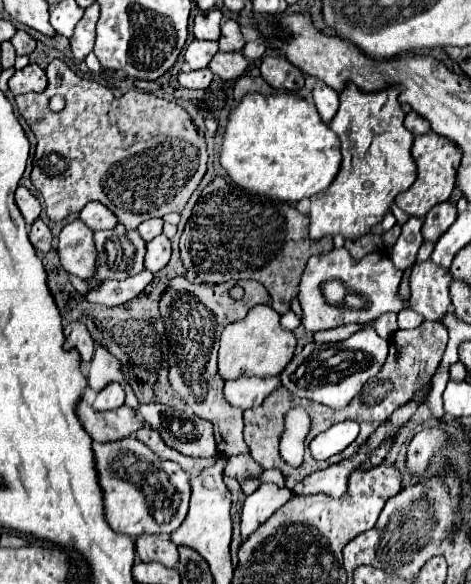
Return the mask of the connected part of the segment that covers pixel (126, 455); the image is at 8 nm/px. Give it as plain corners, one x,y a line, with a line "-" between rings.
136,437
116,443
94,443
94,455
104,489
106,521
116,533
136,539
144,533
172,533
182,525
190,501
188,473
182,467
160,459

